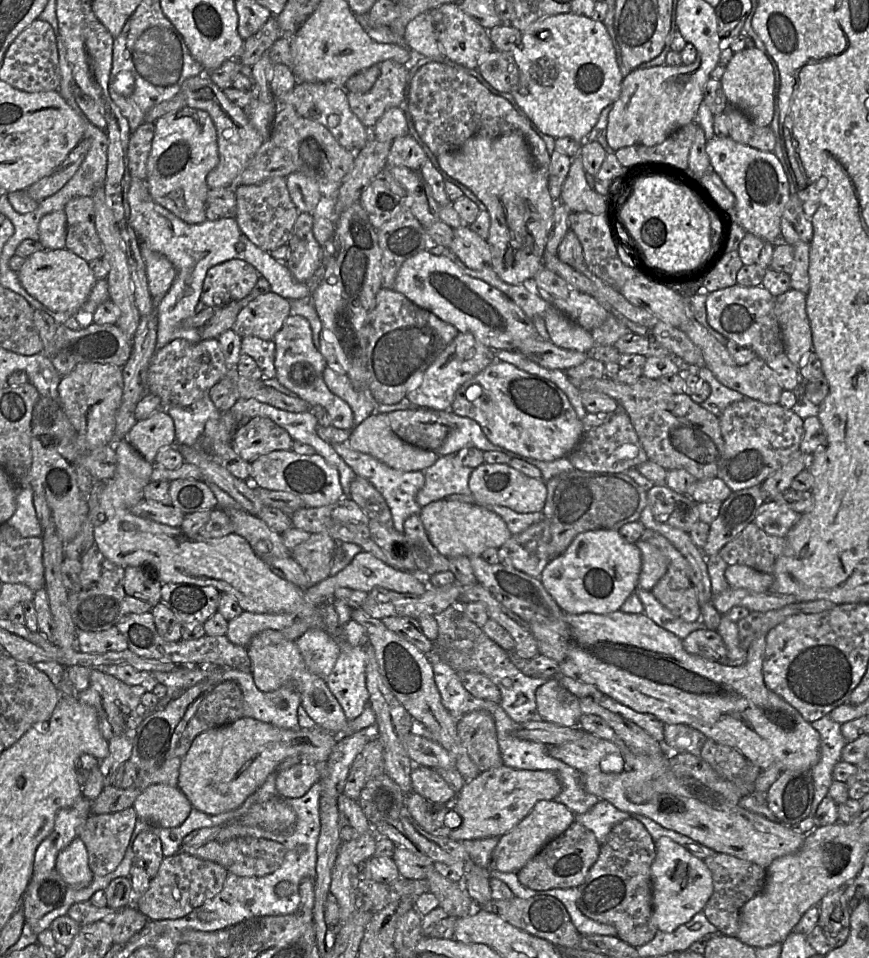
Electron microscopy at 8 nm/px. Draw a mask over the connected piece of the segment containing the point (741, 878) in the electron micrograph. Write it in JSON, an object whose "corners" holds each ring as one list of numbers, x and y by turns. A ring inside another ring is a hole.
{"corners":[[716,853,703,861,710,869,713,878,713,893,703,913,719,933,737,937,740,910,762,891,766,880,766,868,724,853]]}

